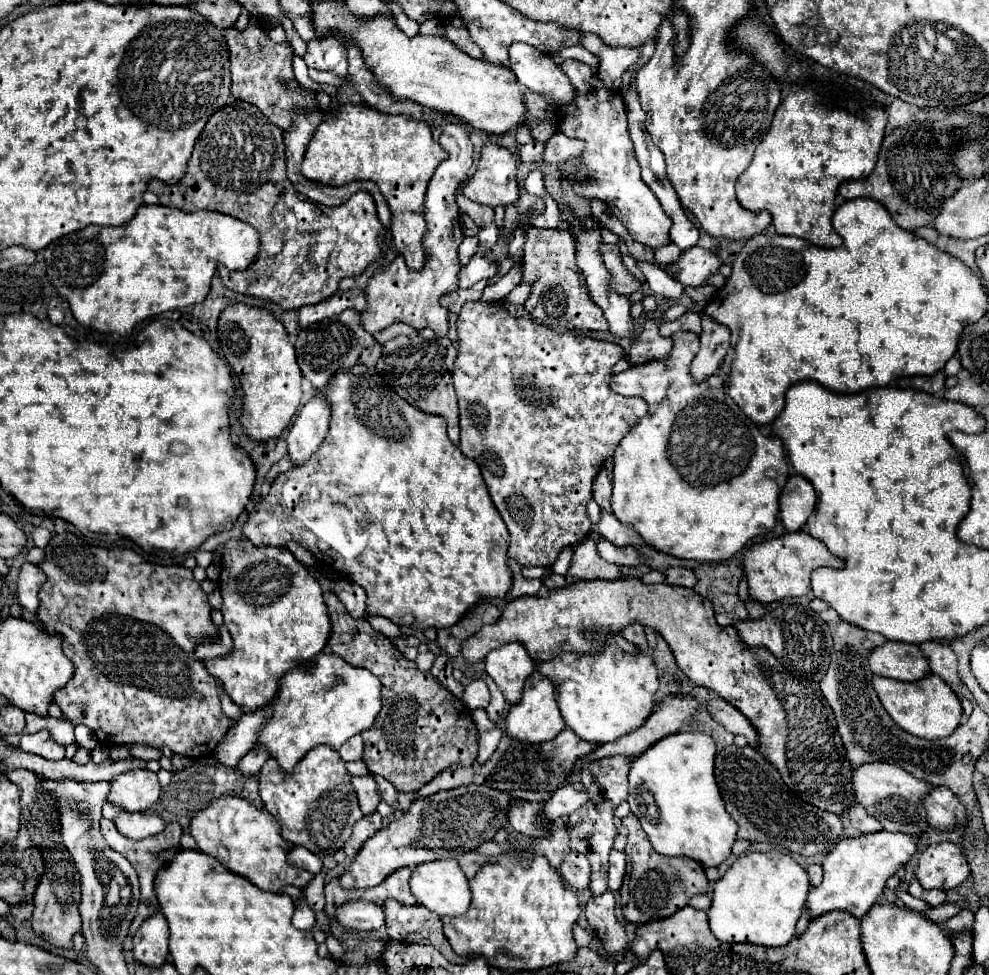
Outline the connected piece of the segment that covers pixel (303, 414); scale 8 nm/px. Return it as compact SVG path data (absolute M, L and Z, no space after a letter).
M324 394L310 398L302 406L300 414L296 416L286 436L288 454L296 466L304 464L326 438L328 424L330 424L330 412L332 412L330 402L326 400Z

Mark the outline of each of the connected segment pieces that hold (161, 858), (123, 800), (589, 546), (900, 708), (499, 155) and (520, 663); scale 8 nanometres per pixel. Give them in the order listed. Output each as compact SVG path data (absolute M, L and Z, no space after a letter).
M102 820L102 832L104 832L104 838L108 840L108 844L110 844L114 850L118 850L122 856L126 856L126 858L132 862L134 870L138 872L138 878L140 878L140 900L146 902L146 918L152 916L152 914L158 910L156 894L154 894L154 876L156 876L158 868L160 868L160 866L166 866L166 864L172 860L172 856L176 854L176 850L178 850L178 844L172 842L172 846L170 846L170 844L166 842L166 838L180 838L180 836L182 836L182 828L180 828L178 824L174 824L174 822L170 822L170 824L166 824L166 828L164 828L160 834L148 836L148 838L144 838L144 840L130 840L130 838L122 836L122 834L116 830L116 826L114 826L112 820Z
M130 770L110 780L108 802L126 812L144 812L160 796L160 784L152 770Z
M588 536L584 542L576 544L574 548L574 558L572 564L568 568L568 572L564 576L560 574L550 574L548 578L542 580L542 584L550 590L554 588L562 588L568 586L572 582L580 582L580 580L616 580L622 576L620 566L608 564L606 560L602 560L596 552L596 542Z
M930 674L924 680L918 682L898 682L884 676L874 676L872 680L874 690L878 692L878 698L884 706L884 710L890 714L890 718L906 732L918 736L918 738L946 738L950 736L962 718L962 706L958 696L950 690L950 686L936 674Z
M486 142L482 146L476 172L462 188L462 194L488 208L516 204L520 200L516 184L516 156L506 148Z
M510 642L486 656L486 674L496 682L510 704L518 704L528 676L534 672L534 662L522 644Z

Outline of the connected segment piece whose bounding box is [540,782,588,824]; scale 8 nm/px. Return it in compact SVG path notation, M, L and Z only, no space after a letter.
M570 782L564 788L558 788L552 792L552 796L544 802L544 810L540 816L544 816L546 824L552 824L556 818L564 814L572 814L576 808L584 806L584 800L588 800L584 788L580 782Z

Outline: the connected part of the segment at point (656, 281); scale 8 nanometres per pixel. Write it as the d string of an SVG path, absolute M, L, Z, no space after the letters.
M636 260L636 266L644 274L644 278L646 278L652 292L662 294L664 298L672 298L672 300L680 298L680 294L684 292L682 284L676 284L676 280L672 280L662 268L658 268L650 262L642 262L642 260Z

